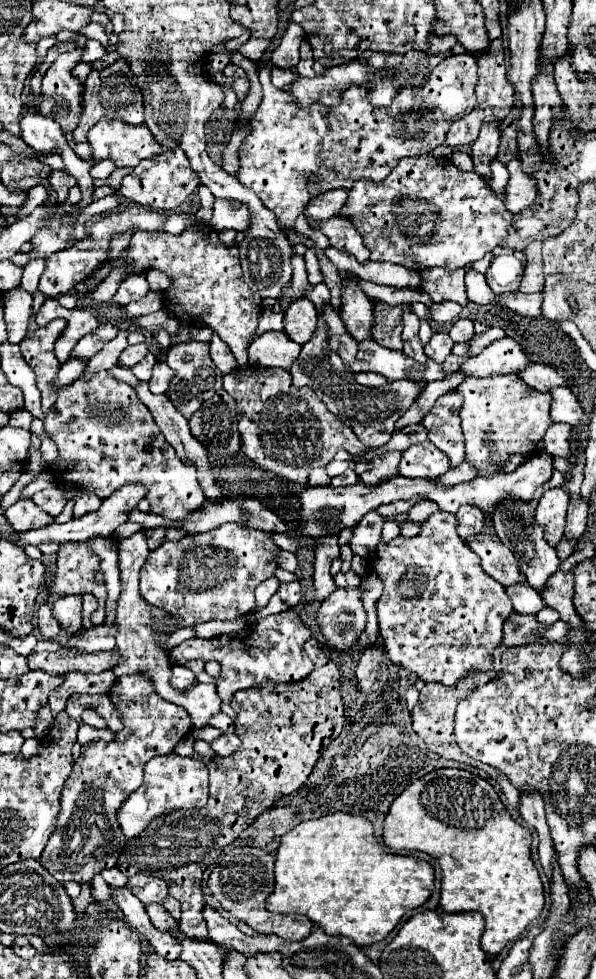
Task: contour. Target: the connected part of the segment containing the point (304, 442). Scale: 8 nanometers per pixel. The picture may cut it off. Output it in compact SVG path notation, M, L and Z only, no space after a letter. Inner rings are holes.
M240 368L224 376L224 390L236 400L242 452L260 468L276 472L284 480L306 484L308 472L316 466L326 466L338 450L350 452L356 468L366 466L362 454L368 452L368 446L326 410L326 404L314 396L312 388L296 388L286 370L258 372Z

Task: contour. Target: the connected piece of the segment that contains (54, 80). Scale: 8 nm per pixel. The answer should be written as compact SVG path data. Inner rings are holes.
M76 48L74 52L60 54L60 58L48 68L46 76L42 78L42 94L54 96L58 100L66 100L70 108L70 116L64 116L60 122L62 132L72 132L78 126L80 112L82 112L82 86L76 78L72 78L72 68L78 64L78 58L82 56L82 48Z

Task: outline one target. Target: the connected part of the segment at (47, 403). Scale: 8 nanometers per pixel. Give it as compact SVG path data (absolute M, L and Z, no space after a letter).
M52 320L44 328L36 328L20 342L20 350L28 366L36 374L36 386L42 392L42 410L48 412L56 402L56 392L52 390L54 378L60 370L60 362L54 356L54 342L62 334L66 322Z

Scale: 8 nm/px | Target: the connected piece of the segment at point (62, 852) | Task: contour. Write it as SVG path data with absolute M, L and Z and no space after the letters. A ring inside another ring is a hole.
M146 674L116 678L108 696L118 708L124 728L114 734L112 742L96 740L94 744L82 746L80 758L62 790L62 812L56 830L40 856L42 866L52 876L58 876L62 884L70 880L88 884L92 876L116 866L118 854L126 844L126 836L116 820L118 808L134 790L140 788L146 762L158 754L170 754L192 730L190 714L160 698Z

